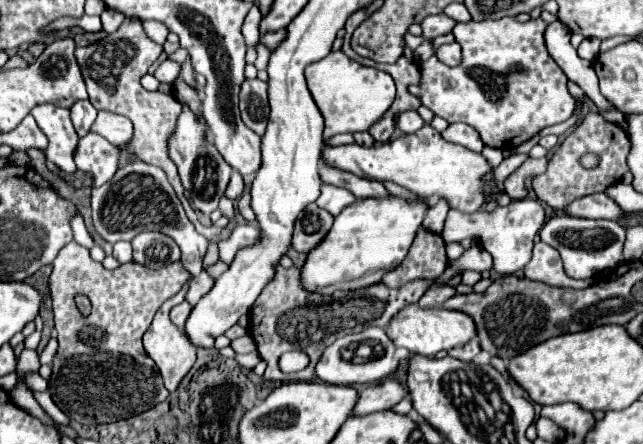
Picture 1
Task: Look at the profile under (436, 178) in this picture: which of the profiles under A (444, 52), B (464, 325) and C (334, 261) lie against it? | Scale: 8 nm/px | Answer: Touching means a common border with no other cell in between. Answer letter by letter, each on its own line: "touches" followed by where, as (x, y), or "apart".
A: apart
B: apart
C: touches (425, 198)

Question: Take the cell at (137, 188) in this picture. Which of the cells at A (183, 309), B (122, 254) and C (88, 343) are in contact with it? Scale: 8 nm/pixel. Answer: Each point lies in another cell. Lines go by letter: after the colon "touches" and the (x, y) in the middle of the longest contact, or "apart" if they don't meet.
A: apart
B: touches (121, 240)
C: touches (186, 269)

